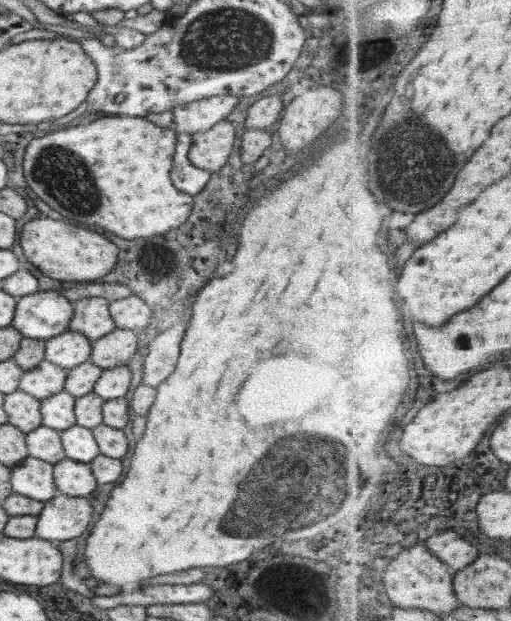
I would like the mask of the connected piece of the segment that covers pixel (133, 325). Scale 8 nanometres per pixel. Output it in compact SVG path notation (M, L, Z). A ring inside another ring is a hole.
M136 295L109 302L109 312L116 328L136 332L145 327L153 315L151 307Z

